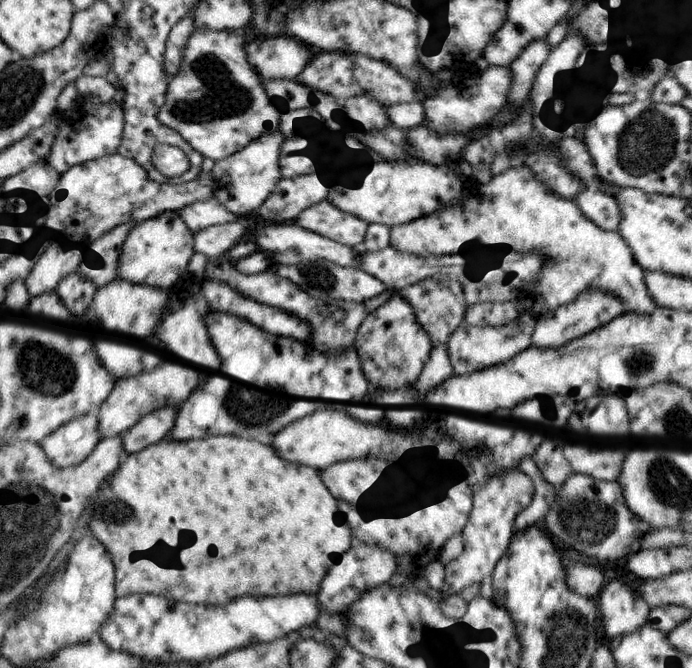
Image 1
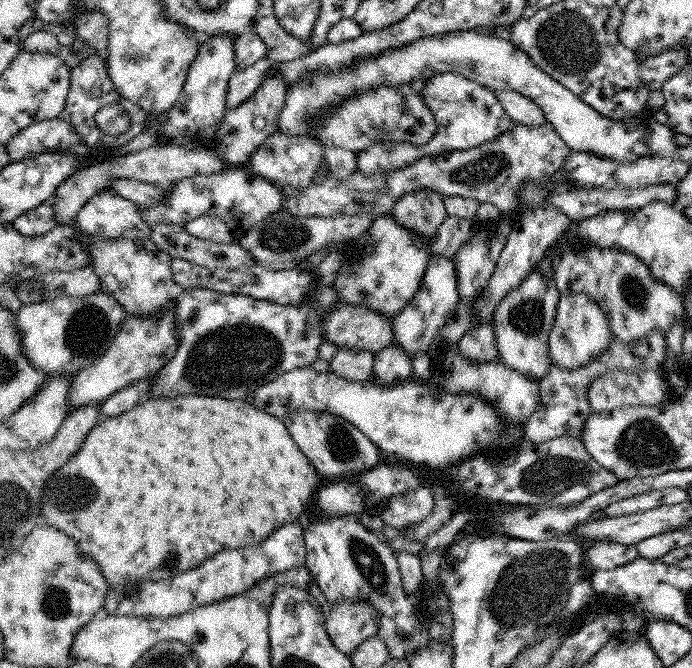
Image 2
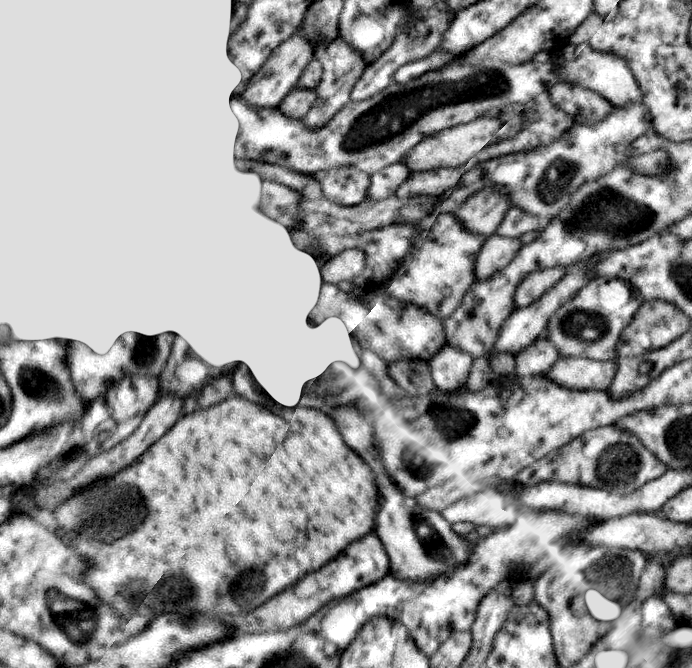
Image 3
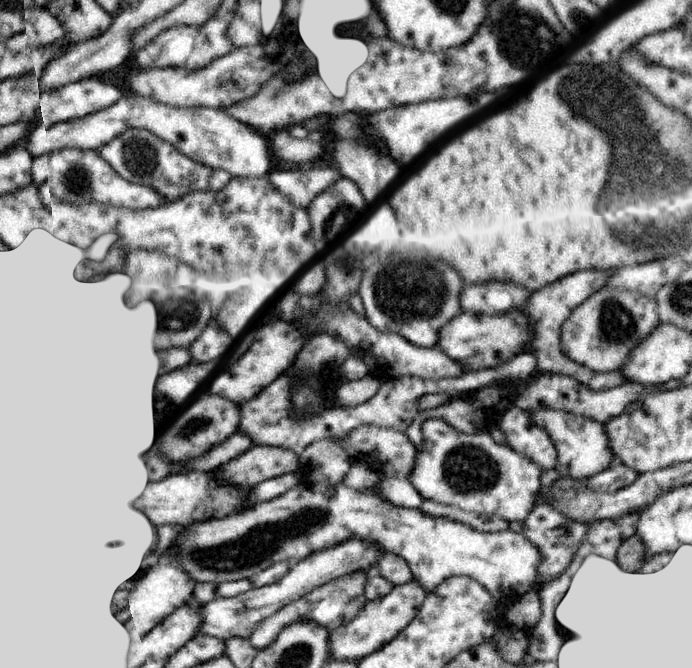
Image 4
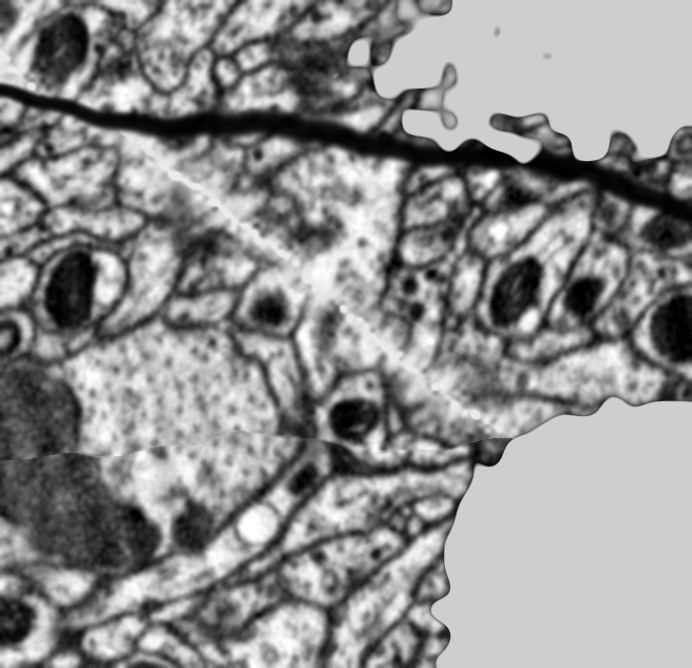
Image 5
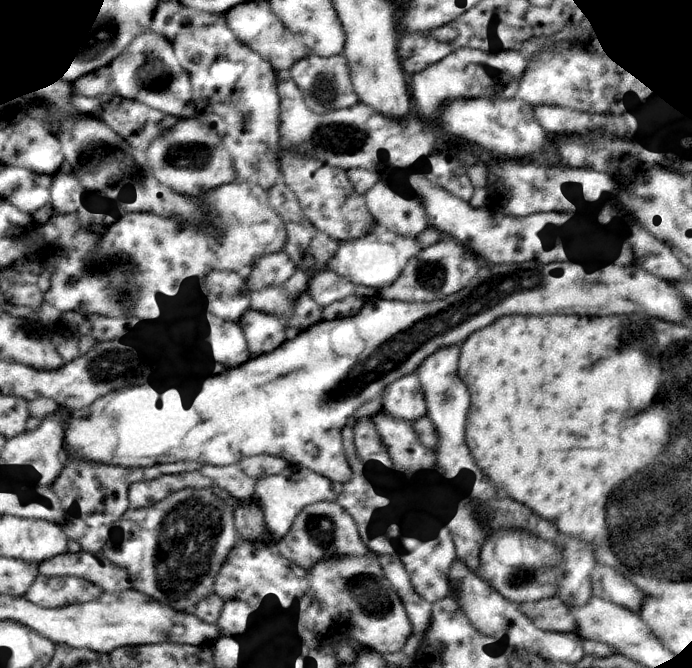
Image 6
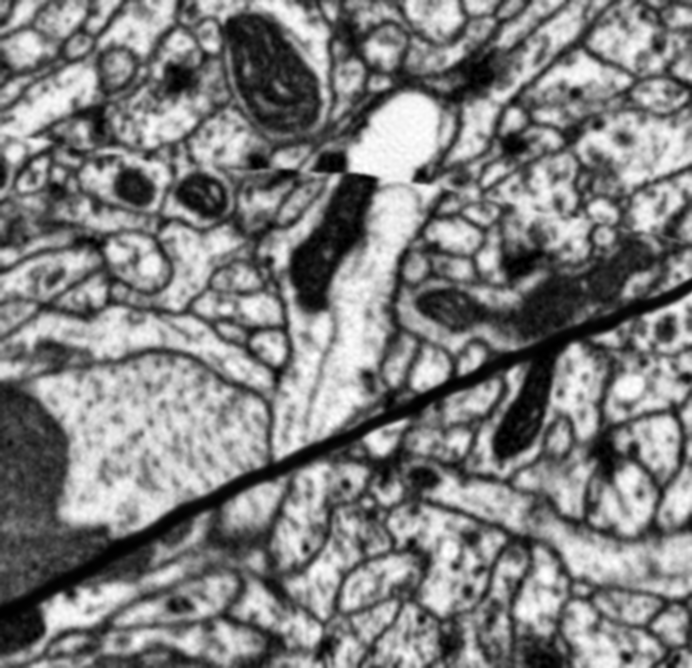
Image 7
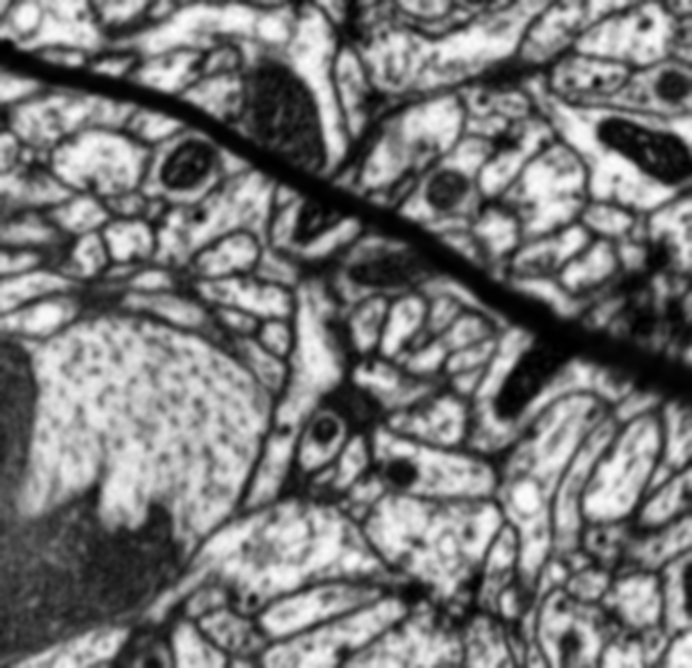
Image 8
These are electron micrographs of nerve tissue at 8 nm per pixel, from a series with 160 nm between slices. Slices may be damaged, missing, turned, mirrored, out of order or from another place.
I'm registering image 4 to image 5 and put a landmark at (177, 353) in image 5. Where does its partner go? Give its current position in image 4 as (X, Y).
(502, 266)

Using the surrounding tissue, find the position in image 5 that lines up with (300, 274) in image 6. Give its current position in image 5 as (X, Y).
(434, 318)

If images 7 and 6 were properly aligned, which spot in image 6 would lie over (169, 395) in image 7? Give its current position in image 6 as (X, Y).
(510, 437)

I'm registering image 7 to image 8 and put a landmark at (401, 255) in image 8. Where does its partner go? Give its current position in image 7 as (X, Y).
(423, 292)

